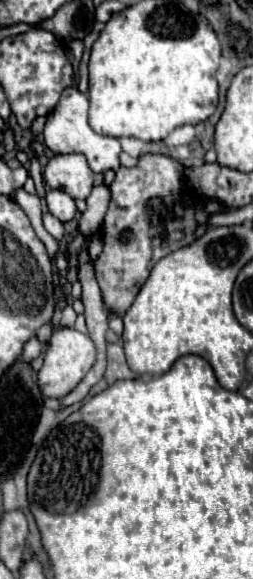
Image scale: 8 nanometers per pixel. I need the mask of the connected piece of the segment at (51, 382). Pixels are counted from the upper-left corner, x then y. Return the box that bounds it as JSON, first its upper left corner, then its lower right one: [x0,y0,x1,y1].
[38,327,96,399]

